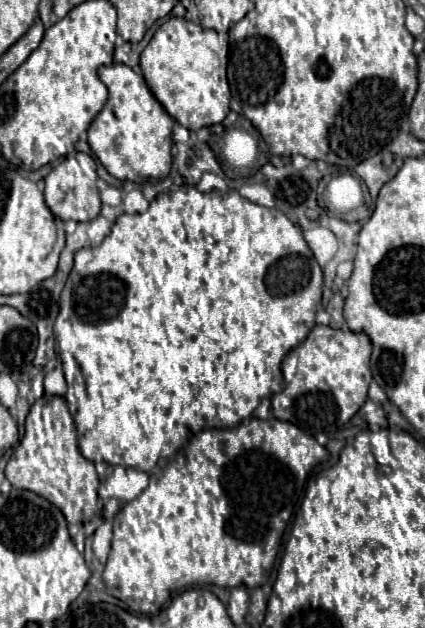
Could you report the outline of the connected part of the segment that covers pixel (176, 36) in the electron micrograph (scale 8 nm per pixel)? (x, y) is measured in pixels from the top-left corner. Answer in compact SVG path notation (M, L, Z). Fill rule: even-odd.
M186 18L166 20L140 56L140 68L148 88L166 112L184 128L200 130L218 124L230 112L230 89L226 76L229 43L226 33L204 30Z

